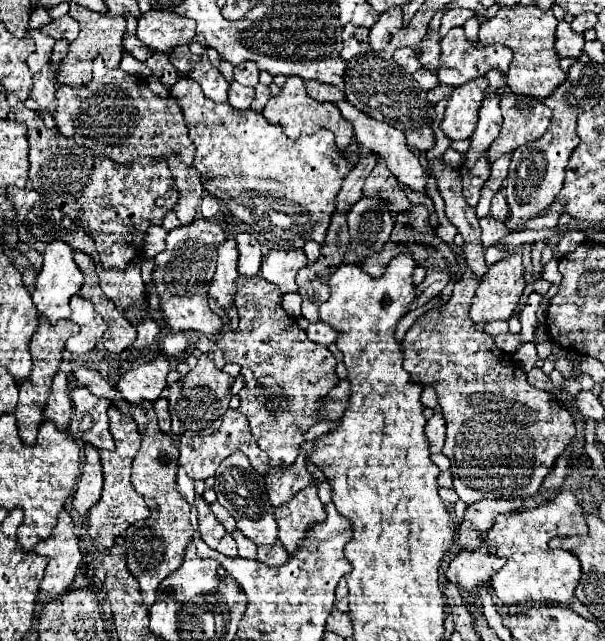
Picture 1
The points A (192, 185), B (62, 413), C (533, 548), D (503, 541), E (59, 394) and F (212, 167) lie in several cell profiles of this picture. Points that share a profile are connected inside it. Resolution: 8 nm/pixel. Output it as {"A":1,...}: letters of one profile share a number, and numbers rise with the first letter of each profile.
{"A":1,"B":2,"C":3,"D":3,"E":2,"F":4}

